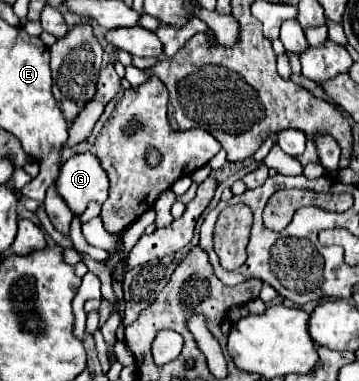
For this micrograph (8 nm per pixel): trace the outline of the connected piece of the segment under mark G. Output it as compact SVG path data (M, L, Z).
M90 151L76 153L60 165L58 193L66 199L72 213L82 215L90 201L104 203L108 197L108 175L98 157Z

